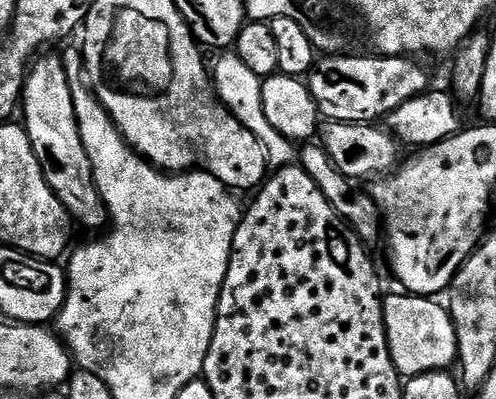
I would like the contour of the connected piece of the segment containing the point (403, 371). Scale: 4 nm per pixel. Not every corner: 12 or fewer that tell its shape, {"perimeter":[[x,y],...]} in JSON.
{"perimeter":[[385,296],[388,349],[411,379],[458,363],[449,310]]}

